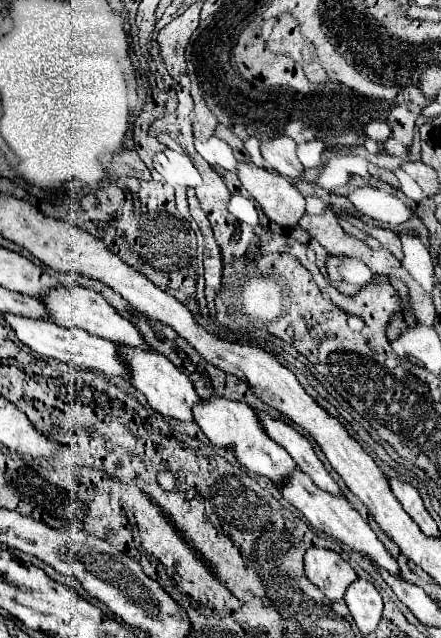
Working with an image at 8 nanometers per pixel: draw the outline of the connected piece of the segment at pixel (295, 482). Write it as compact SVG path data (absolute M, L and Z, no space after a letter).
M295 467L295 469L281 481L281 485L279 485L277 489L281 491L281 495L283 495L291 505L295 505L295 507L309 519L309 523L311 523L315 529L319 529L319 531L323 531L325 535L329 535L329 537L333 537L333 539L337 539L337 541L349 545L351 549L355 549L355 551L361 553L363 557L371 557L371 559L375 561L375 565L389 569L389 573L397 573L397 575L399 575L399 567L397 567L395 559L385 551L383 543L381 543L381 541L377 539L377 535L371 531L371 527L367 525L367 521L357 513L357 509L355 509L345 497L331 495L331 493L319 489L319 487L311 481L311 477L309 477L307 473L303 473L299 467Z

